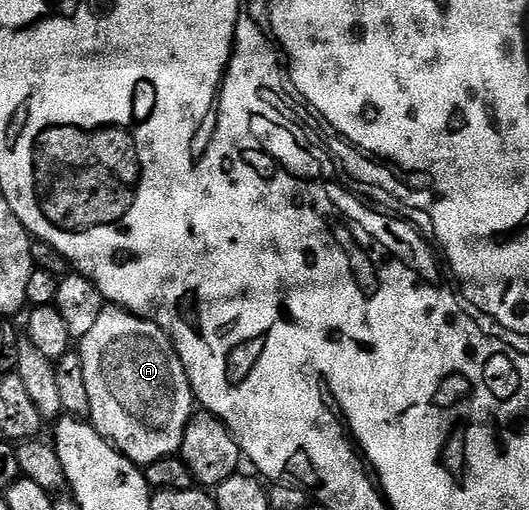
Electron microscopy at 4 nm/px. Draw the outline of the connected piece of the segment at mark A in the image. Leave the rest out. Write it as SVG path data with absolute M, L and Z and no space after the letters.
M106 308L102 312L102 316L98 316L98 324L94 324L94 329L91 332L86 332L86 336L79 339L78 352L82 356L82 372L86 372L86 392L90 396L90 422L91 425L96 427L96 431L107 442L111 442L116 449L121 450L131 462L135 462L141 468L150 465L150 463L159 458L173 457L180 449L184 429L188 419L194 413L194 395L192 393L192 385L188 383L186 368L176 351L176 345L168 339L168 335L165 334L164 330L158 328L158 324L148 322L145 318L139 318L136 314L129 314L126 310Z

